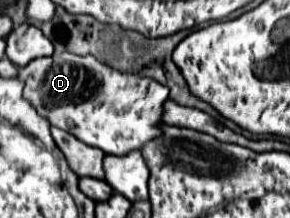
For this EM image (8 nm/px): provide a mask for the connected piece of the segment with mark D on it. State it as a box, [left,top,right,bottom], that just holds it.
[20,53,170,155]

